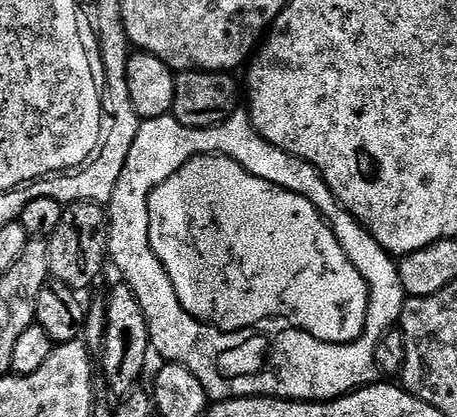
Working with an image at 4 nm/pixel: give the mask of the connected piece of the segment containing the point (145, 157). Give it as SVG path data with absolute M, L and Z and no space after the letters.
M235 113L215 127L185 127L174 119L173 114L155 119L143 119L139 132L132 143L121 170L120 179L112 192L108 204L110 217L110 250L108 259L118 266L121 282L136 293L140 309L148 321L150 345L155 356L163 355L166 363L186 366L200 379L209 398L246 399L250 396L250 375L258 371L258 339L234 339L234 331L220 331L203 323L198 315L188 313L180 298L180 291L174 288L167 268L150 248L148 237L148 201L153 193L172 173L176 173L189 159L199 155L224 155L234 159L245 171L268 181L285 191L302 195L321 212L326 224L336 233L341 248L348 253L348 259L360 269L370 286L370 308L366 318L366 332L355 343L314 343L314 401L338 399L349 395L359 387L369 387L379 378L374 358L378 355L378 342L399 326L402 310L408 298L404 281L400 279L399 260L383 249L380 241L362 226L362 222L350 210L339 203L332 189L311 163L272 145L254 127L249 114Z

